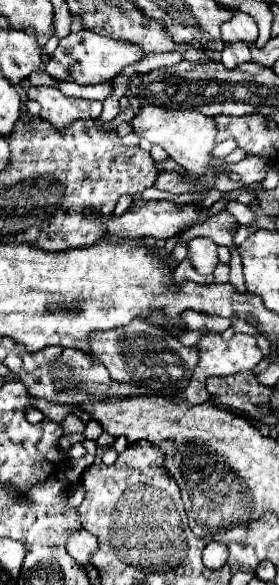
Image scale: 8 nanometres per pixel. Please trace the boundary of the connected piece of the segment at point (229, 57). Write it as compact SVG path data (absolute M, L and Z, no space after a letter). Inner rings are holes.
M225 43L225 49L221 51L221 63L227 69L233 69L239 63L247 63L247 61L251 61L249 45L229 45L229 43Z

